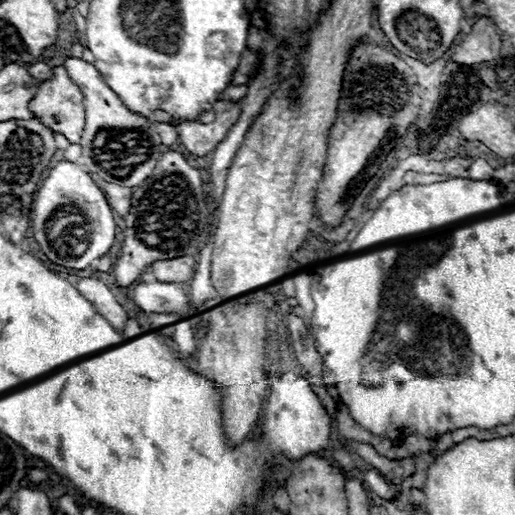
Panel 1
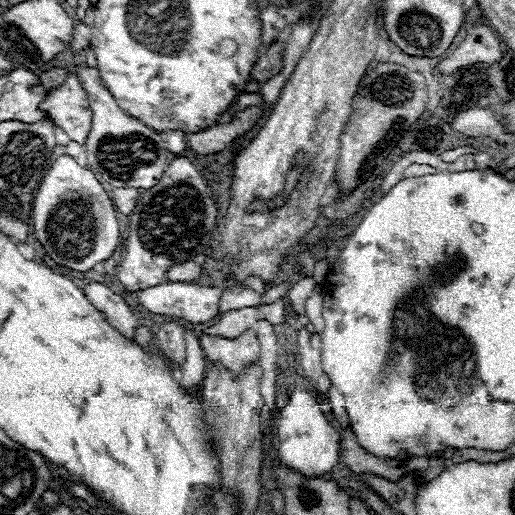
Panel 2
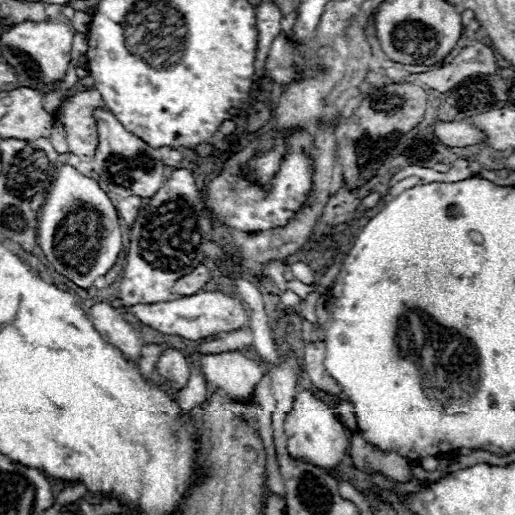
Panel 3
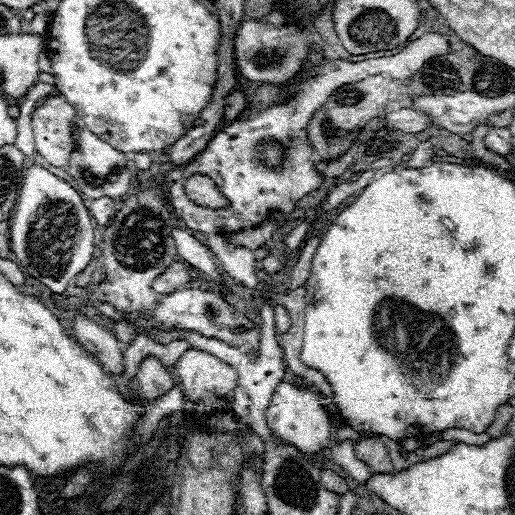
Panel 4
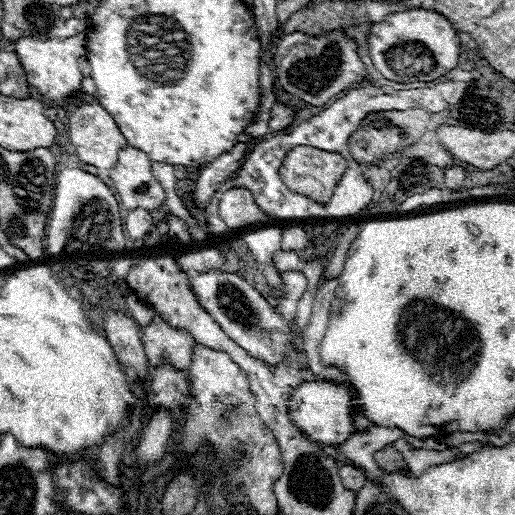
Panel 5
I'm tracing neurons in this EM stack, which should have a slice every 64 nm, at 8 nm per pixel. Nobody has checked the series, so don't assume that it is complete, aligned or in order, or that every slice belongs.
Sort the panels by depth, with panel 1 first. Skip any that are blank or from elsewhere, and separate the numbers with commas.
1, 2, 3, 4, 5

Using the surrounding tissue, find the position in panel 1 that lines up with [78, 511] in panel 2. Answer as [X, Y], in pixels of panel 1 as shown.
[64, 499]

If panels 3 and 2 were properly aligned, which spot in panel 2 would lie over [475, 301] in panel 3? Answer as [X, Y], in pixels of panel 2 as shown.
[477, 291]

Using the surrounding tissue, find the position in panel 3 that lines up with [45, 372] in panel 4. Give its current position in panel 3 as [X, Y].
[68, 369]

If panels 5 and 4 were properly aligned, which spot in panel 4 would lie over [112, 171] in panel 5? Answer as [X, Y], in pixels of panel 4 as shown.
[76, 167]

